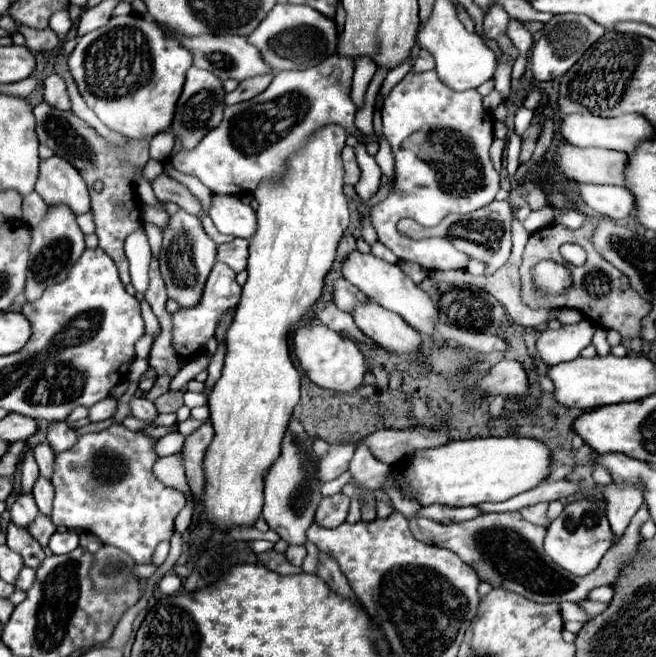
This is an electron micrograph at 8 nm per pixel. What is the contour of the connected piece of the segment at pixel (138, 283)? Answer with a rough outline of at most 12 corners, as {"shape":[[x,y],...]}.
{"shape":[[144,225],[126,238],[131,284],[144,294],[152,259]]}

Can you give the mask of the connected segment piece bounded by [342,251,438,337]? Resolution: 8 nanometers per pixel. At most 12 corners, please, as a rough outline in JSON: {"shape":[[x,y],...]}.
{"shape":[[354,251],[342,273],[418,333],[436,335],[436,305],[398,265]]}

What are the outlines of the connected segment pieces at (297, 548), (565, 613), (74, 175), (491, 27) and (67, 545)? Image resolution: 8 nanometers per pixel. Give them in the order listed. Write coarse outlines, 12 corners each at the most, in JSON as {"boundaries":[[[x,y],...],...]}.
{"boundaries":[[[290,545],[286,557],[292,565],[302,565],[304,545]],[[560,603],[564,621],[578,621],[582,625],[590,615],[578,603]],[[58,155],[40,161],[36,193],[46,205],[90,211],[80,173]],[[502,5],[484,9],[484,35],[496,39],[510,17]],[[54,533],[50,551],[72,553],[78,547],[78,533]]]}

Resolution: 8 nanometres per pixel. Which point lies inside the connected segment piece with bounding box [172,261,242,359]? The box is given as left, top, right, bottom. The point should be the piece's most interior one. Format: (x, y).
(193, 327)

